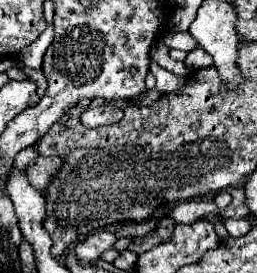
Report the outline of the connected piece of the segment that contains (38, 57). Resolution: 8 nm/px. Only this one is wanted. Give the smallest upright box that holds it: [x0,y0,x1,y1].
[19,25,53,69]

